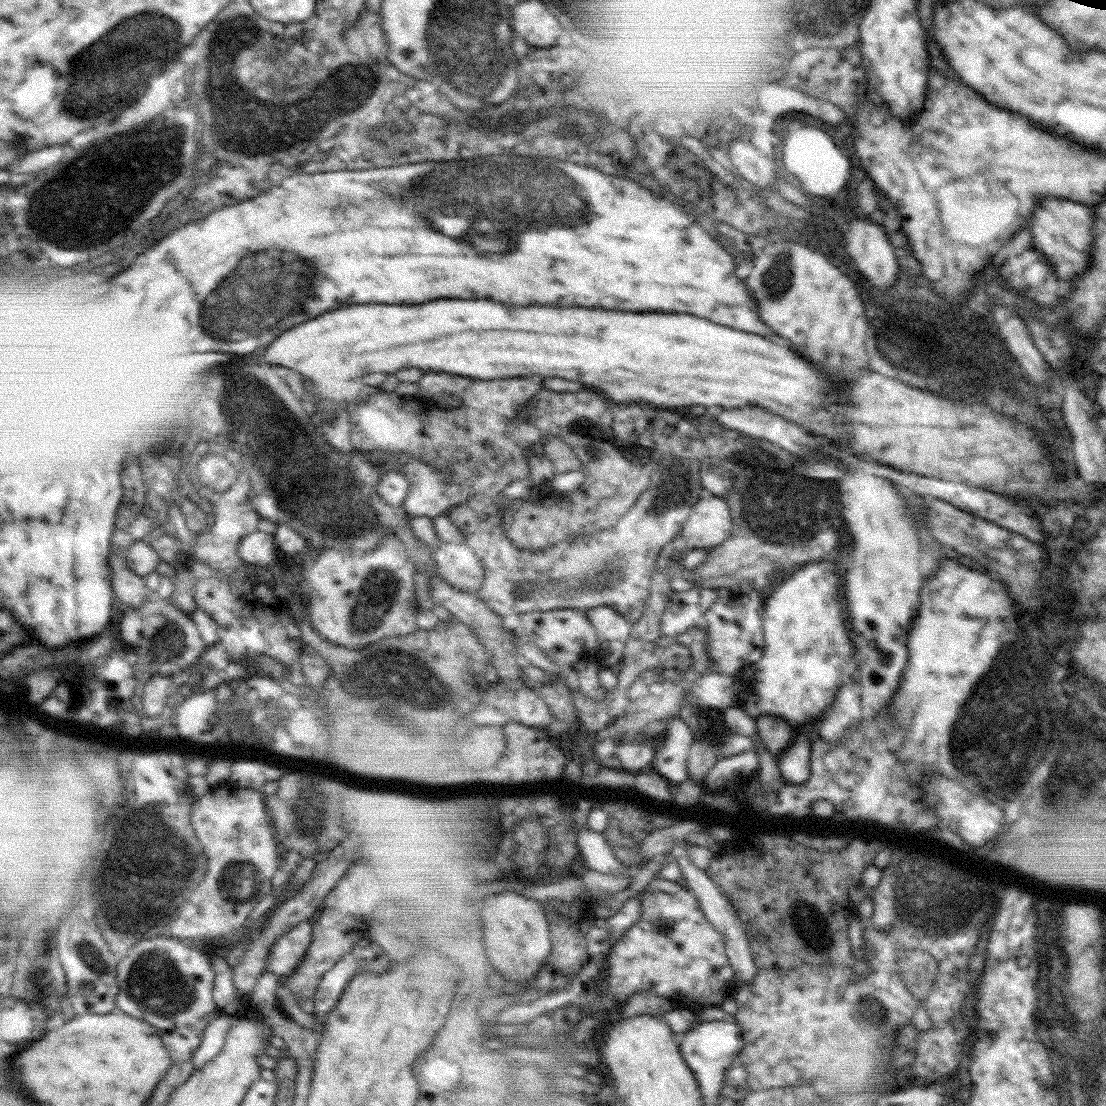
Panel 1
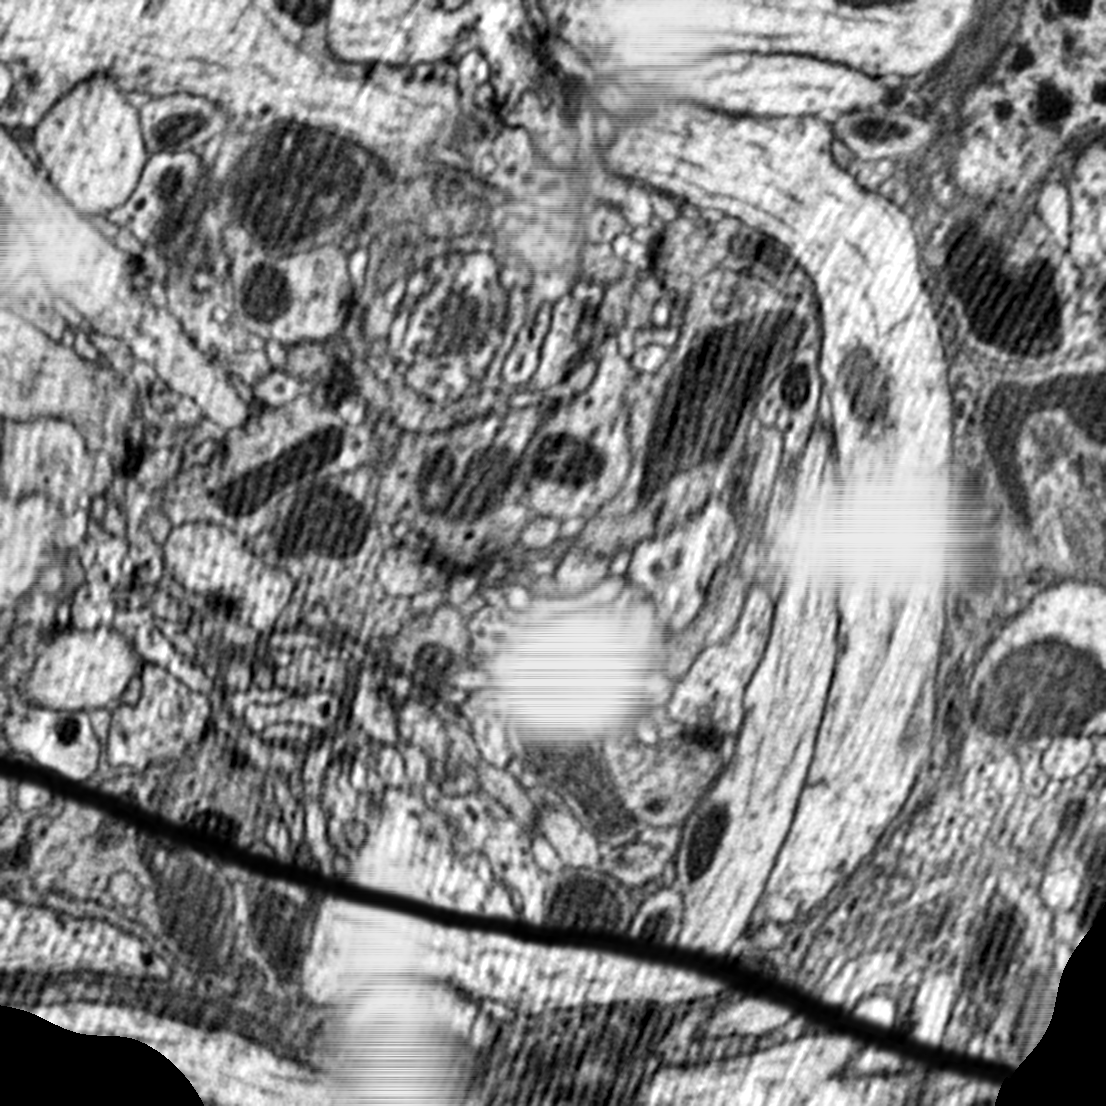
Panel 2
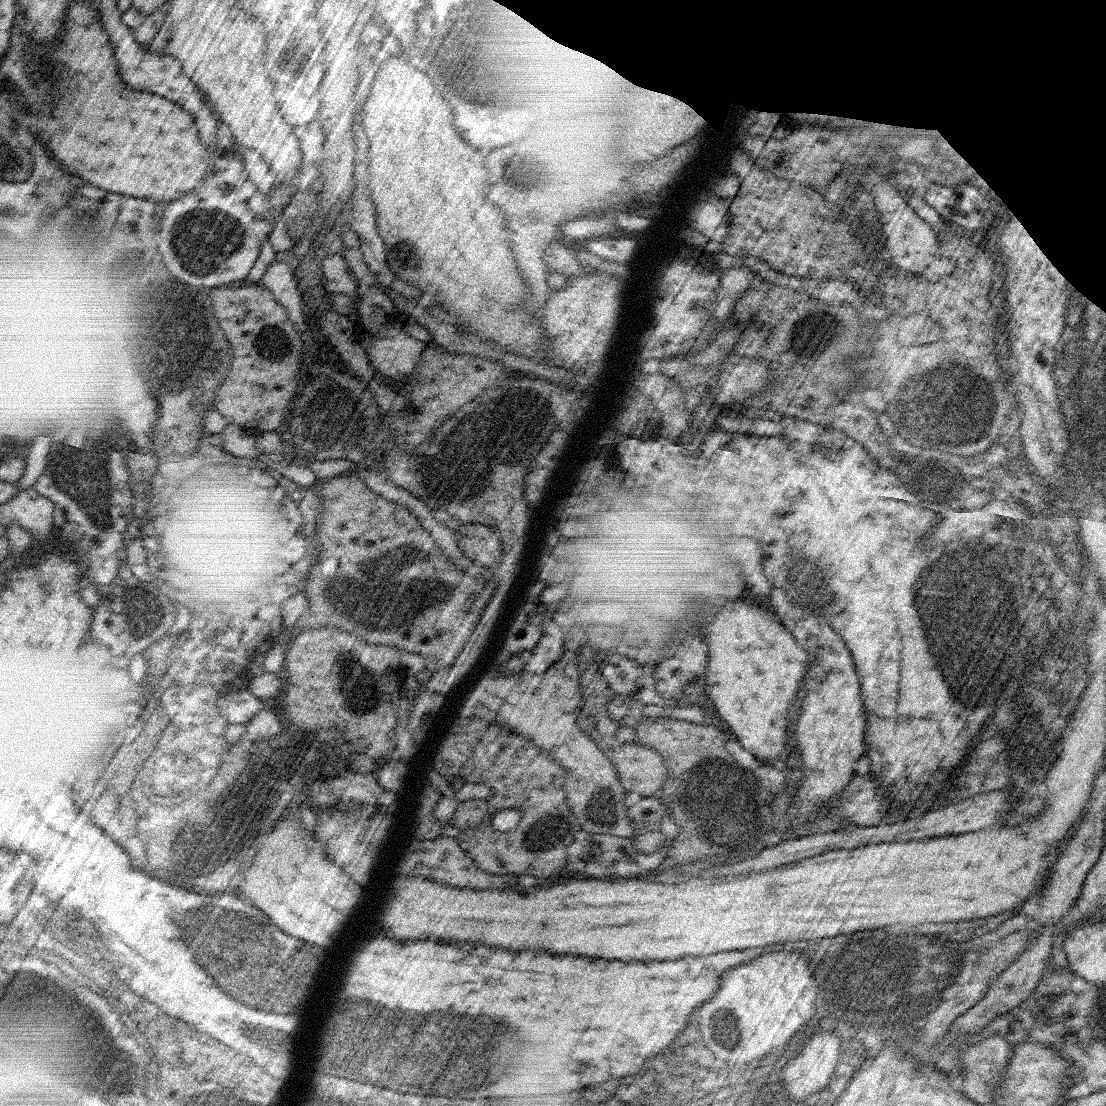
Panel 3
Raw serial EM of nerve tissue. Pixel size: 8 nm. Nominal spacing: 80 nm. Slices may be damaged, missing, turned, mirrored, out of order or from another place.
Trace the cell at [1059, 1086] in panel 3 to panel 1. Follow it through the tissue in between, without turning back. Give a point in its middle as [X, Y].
[1061, 229]

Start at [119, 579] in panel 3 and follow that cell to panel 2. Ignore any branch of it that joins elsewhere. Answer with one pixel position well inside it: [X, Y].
[547, 242]

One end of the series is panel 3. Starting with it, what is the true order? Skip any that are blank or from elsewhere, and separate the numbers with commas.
3, 1, 2

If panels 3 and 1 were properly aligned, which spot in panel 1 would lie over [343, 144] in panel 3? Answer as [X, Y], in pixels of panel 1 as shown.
[284, 1096]

